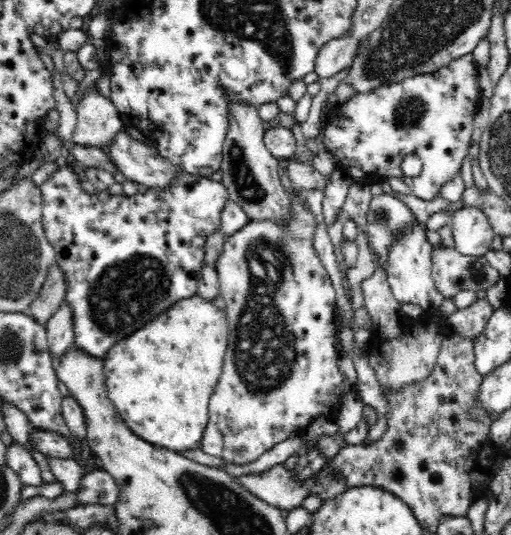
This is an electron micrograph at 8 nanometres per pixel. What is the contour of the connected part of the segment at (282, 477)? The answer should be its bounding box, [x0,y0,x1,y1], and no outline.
[238,463,348,511]

